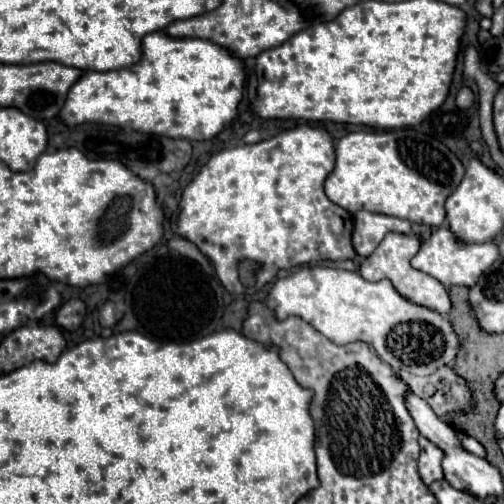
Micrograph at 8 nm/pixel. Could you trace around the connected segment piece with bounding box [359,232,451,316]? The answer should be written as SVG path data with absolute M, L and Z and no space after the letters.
M391 232L391 234L387 234L387 236L383 238L383 242L375 248L375 252L373 252L369 258L363 260L363 264L359 266L359 274L361 274L367 282L379 282L379 280L387 278L387 280L395 286L395 290L397 290L403 298L407 298L409 302L415 302L415 304L419 304L419 306L427 306L429 310L435 310L437 314L447 316L449 310L451 310L451 300L449 300L449 294L447 294L445 286L443 286L439 280L431 278L429 274L423 274L423 272L411 268L411 264L409 264L411 258L413 258L417 252L419 252L419 238L417 238L415 234L405 236L405 234L393 234L393 232Z

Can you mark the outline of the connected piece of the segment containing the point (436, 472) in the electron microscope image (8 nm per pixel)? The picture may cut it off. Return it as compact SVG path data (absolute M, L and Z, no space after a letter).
M419 436L419 446L421 446L421 456L419 456L419 476L421 476L421 480L425 484L441 480L443 478L443 470L441 470L443 452L423 436Z

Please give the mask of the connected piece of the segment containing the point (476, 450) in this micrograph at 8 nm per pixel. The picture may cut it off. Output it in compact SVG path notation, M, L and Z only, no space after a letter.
M457 432L457 436L461 438L461 442L463 442L463 446L469 450L469 452L473 452L475 456L485 456L485 450L483 450L483 446L475 440L475 438L471 438L471 436L467 436L467 434L461 434L461 432Z

